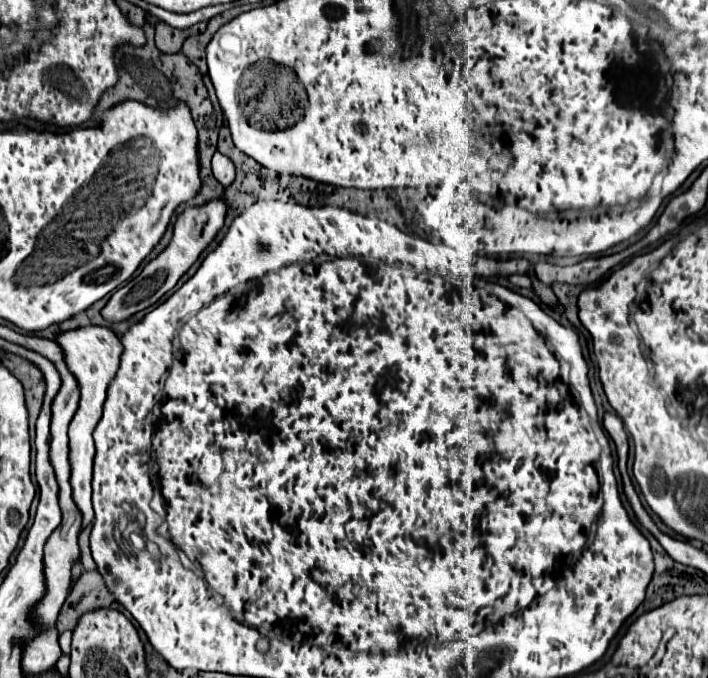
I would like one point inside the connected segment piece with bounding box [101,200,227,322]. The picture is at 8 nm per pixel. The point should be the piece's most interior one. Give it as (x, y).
(196, 227)

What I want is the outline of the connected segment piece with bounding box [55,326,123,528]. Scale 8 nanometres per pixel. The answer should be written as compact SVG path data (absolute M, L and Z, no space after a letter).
M87 326L79 330L69 330L65 334L59 334L55 342L63 350L65 364L71 374L75 374L75 380L79 384L81 400L79 408L69 424L69 464L71 464L71 488L73 488L73 502L77 504L83 520L81 528L87 528L93 522L93 506L91 506L91 466L93 466L93 456L95 456L95 446L93 446L93 428L101 418L101 408L105 402L105 390L115 376L119 368L119 356L123 352L123 346L119 338L109 330L101 326Z

